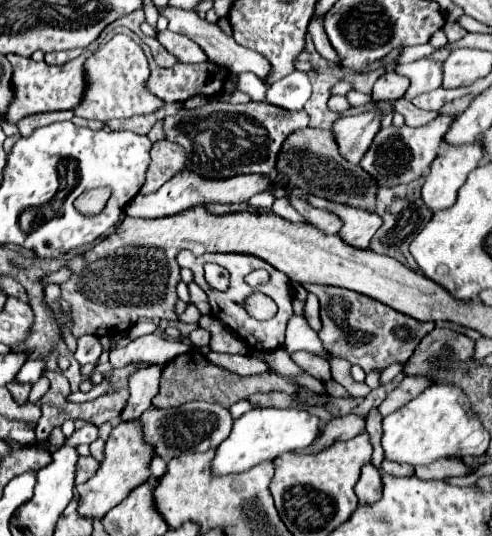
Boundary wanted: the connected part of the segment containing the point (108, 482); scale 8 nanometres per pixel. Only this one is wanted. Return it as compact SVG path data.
M129 421L129 423L117 423L105 441L103 447L103 461L99 463L97 473L87 481L75 487L77 497L79 497L79 507L77 513L87 519L97 519L99 515L105 515L109 509L113 509L117 503L121 503L131 489L137 485L145 483L149 479L149 459L153 457L151 447L143 441L141 431L139 431L139 421Z

